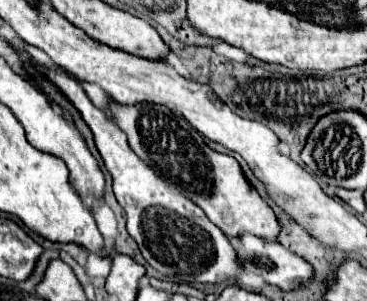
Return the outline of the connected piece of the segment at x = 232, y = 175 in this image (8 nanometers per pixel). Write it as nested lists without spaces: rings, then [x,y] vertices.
[[[138,103],[132,107],[124,107],[124,105],[114,105],[112,109],[118,127],[128,135],[128,143],[132,147],[132,151],[146,163],[150,165],[150,169],[154,169],[154,173],[162,175],[164,181],[168,181],[170,185],[178,187],[178,191],[188,197],[190,201],[194,201],[208,217],[210,221],[214,221],[214,225],[218,225],[230,239],[238,239],[242,237],[242,233],[250,233],[256,237],[262,237],[266,241],[278,241],[280,235],[280,223],[272,211],[272,207],[258,195],[258,191],[246,181],[238,161],[230,155],[212,151],[206,141],[202,139],[202,135],[178,113],[170,111],[168,107],[162,105],[154,105],[154,103]]]

